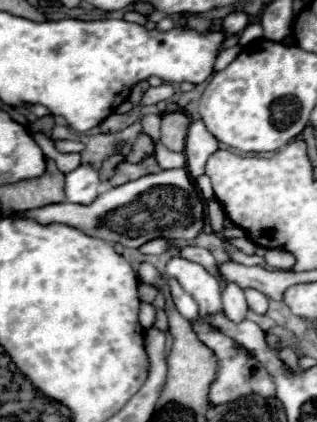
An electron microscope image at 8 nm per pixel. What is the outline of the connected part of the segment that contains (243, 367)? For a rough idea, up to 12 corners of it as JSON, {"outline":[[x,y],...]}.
{"outline":[[191,321],[219,359],[211,405],[275,397],[271,373],[245,347]]}

